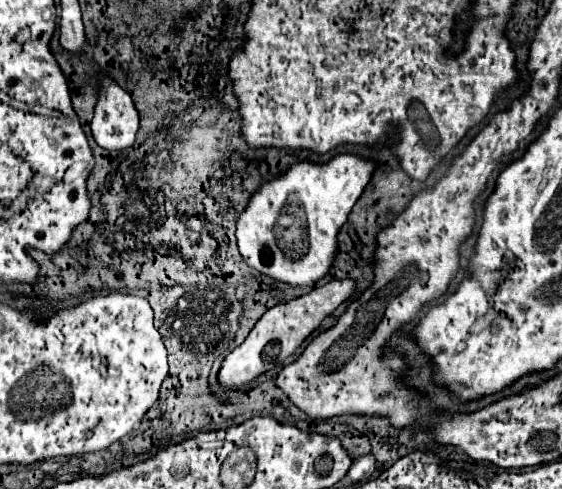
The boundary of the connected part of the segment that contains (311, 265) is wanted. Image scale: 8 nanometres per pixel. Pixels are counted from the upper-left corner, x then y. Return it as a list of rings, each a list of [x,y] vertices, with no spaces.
[[[341,153],[325,163],[299,161],[263,183],[237,219],[237,241],[243,259],[263,275],[293,287],[313,285],[333,265],[337,233],[367,187],[377,163]]]

